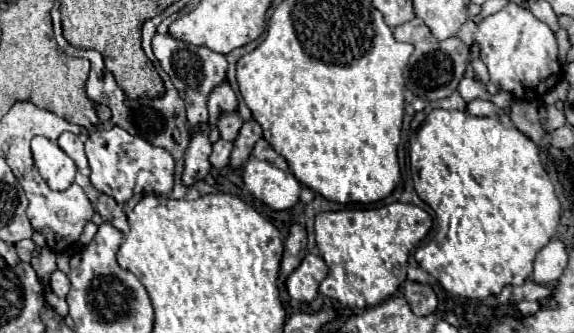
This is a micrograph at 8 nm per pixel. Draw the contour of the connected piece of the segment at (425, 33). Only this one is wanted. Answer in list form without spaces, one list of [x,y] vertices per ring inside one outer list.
[[[415,17],[403,25],[397,25],[393,29],[393,35],[397,41],[409,41],[415,47],[413,55],[409,57],[409,65],[405,69],[405,81],[407,81],[407,89],[411,93],[415,93],[417,97],[421,97],[425,101],[437,101],[437,99],[445,99],[457,91],[457,85],[463,79],[465,67],[469,63],[469,47],[461,39],[451,37],[445,41],[437,41],[433,37],[433,33],[429,31],[429,27],[419,17]]]

